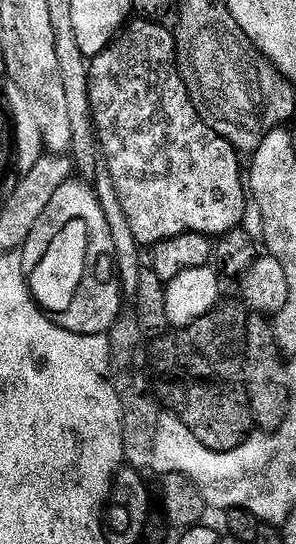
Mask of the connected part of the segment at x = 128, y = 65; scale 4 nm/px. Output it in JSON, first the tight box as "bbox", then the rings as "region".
{"bbox":[88,17,246,248],"region":[[[133,17],[101,54],[93,56],[88,68],[88,107],[102,166],[110,172],[110,180],[114,180],[114,192],[118,192],[134,240],[148,248],[182,232],[219,236],[235,230],[246,208],[241,155],[198,116],[176,67],[173,31],[164,24],[160,20]]]}

